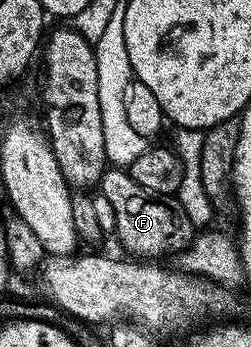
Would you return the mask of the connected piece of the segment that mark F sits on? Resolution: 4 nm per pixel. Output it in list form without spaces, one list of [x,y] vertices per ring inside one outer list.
[[[108,168],[97,187],[98,193],[109,200],[115,217],[114,237],[128,250],[128,255],[139,260],[159,260],[162,254],[178,255],[191,243],[197,233],[196,223],[183,211],[178,197],[154,194],[137,184],[123,168]]]

